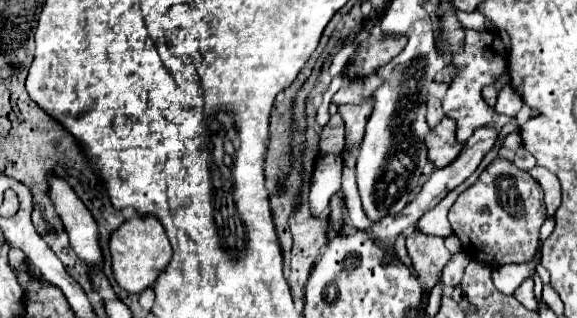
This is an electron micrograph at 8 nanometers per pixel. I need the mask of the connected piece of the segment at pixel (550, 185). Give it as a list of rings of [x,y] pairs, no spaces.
[[[535,166],[533,170],[529,170],[529,174],[541,184],[543,192],[545,192],[545,204],[547,204],[547,218],[551,218],[559,204],[561,204],[561,184],[559,184],[559,178],[555,174],[551,174],[549,170],[541,168],[541,166]]]

